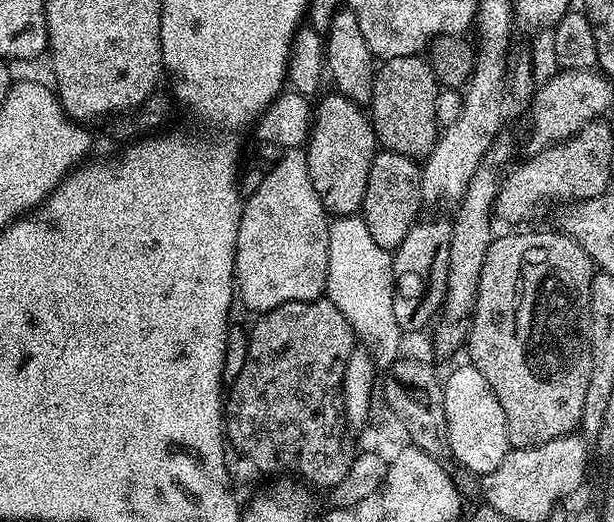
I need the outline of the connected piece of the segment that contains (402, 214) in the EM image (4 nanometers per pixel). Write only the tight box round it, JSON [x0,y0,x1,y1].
[359,149,421,252]

